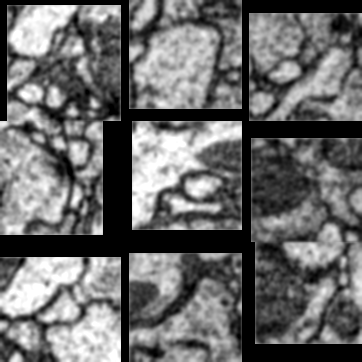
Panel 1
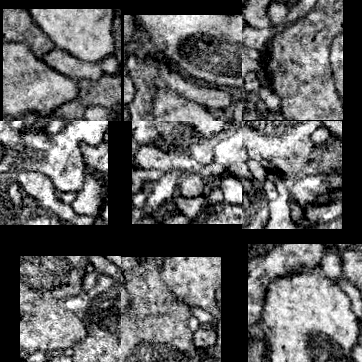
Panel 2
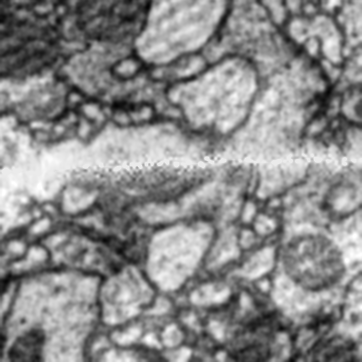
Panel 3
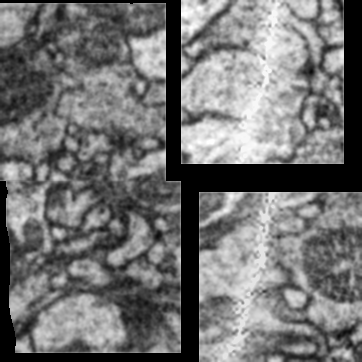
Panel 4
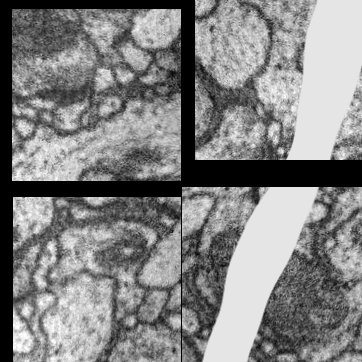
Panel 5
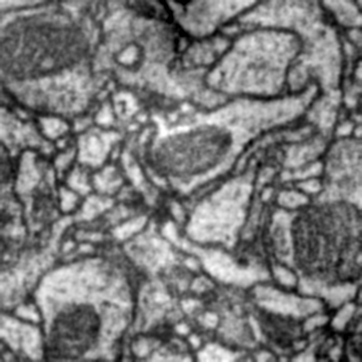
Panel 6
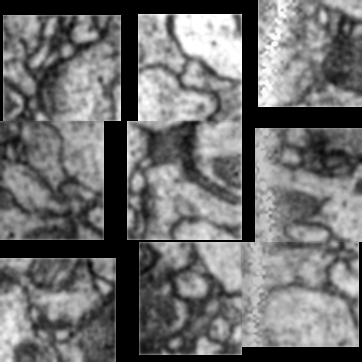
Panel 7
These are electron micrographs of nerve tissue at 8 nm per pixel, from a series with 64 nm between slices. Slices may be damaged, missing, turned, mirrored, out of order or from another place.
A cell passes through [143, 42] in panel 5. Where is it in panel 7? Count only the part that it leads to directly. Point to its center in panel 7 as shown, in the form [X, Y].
[203, 24]

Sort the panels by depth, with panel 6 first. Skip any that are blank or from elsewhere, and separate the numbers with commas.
6, 4, 2, 3, 7, 1, 5

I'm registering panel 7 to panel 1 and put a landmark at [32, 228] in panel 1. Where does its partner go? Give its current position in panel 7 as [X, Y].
[60, 126]

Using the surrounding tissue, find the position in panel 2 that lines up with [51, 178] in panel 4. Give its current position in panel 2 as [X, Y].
[54, 127]

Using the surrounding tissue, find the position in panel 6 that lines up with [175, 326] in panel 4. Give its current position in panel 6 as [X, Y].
[177, 299]

